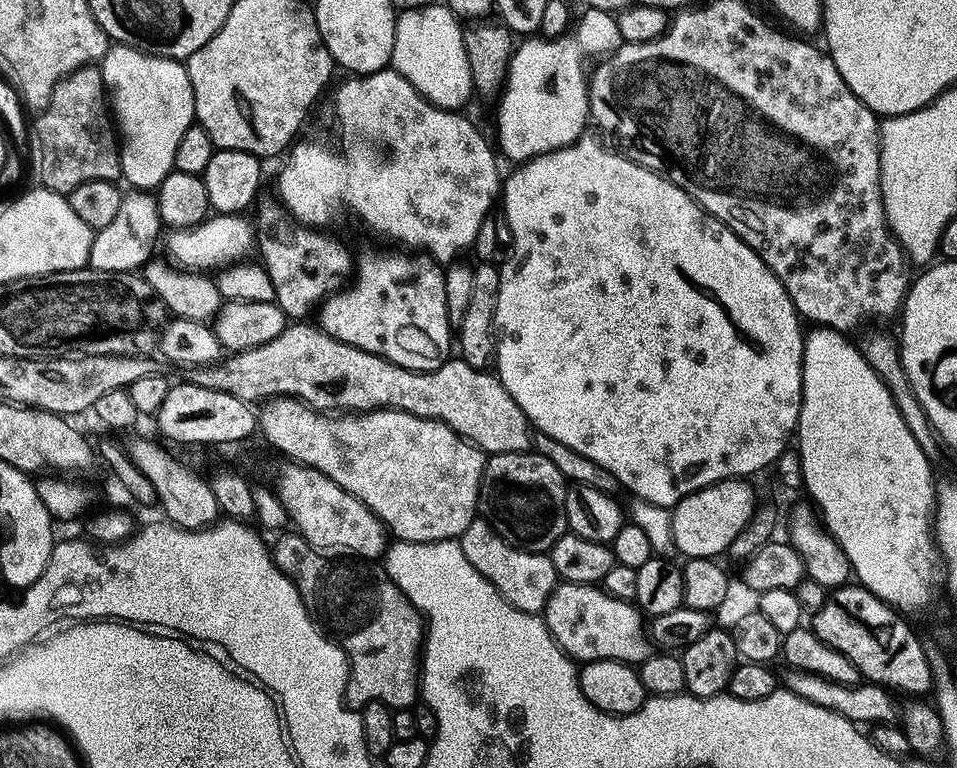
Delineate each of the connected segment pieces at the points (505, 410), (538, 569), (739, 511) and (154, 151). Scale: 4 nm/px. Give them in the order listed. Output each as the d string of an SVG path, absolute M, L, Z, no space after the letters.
M308 322L293 323L285 332L278 334L274 342L266 342L266 346L237 352L229 355L229 360L224 358L215 364L197 368L191 373L191 383L206 390L225 392L253 406L277 398L291 398L325 414L395 410L427 420L441 420L459 436L476 445L481 452L492 456L518 454L533 447L534 429L528 415L518 406L518 402L514 402L512 395L491 371L479 372L471 368L465 360L452 358L436 372L411 372L397 364L391 364L389 360L383 360L380 356L366 354L366 350L346 346L346 342L338 342L320 327L312 325L311 328L310 325Z
M483 518L476 519L464 531L458 543L462 546L462 554L466 554L470 566L474 566L474 570L478 570L482 578L490 581L514 607L531 616L540 616L543 613L556 590L556 585L561 583L560 575L554 570L551 555L527 552L510 546L510 542L503 540Z
M744 478L724 480L688 496L677 504L672 516L672 540L682 555L691 560L713 560L727 553L732 544L752 524L758 507L756 492Z
M123 46L109 47L102 61L104 87L110 97L110 108L118 125L118 136L122 141L120 150L120 171L123 179L132 183L136 190L156 190L176 167L178 145L182 142L186 130L190 130L196 120L196 99L188 69L181 61L163 60L149 56L133 48Z

